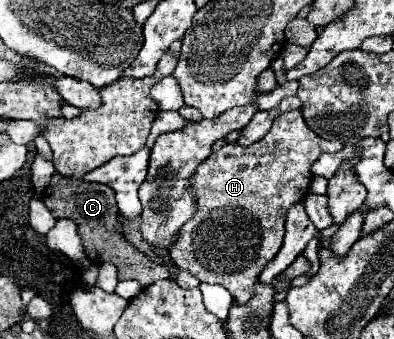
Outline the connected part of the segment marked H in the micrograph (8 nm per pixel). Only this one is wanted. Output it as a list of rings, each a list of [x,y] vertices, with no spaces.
[[[290,110],[290,112],[286,112],[286,114],[280,114],[280,116],[274,120],[270,132],[268,132],[262,140],[254,142],[252,146],[242,148],[240,144],[226,144],[226,146],[222,146],[218,152],[212,152],[212,154],[196,168],[196,172],[194,172],[194,176],[192,176],[190,188],[194,188],[194,200],[196,200],[196,204],[198,204],[198,212],[182,226],[182,232],[178,232],[178,236],[174,236],[174,244],[170,246],[170,258],[174,260],[176,266],[180,266],[182,270],[188,270],[188,272],[190,272],[192,276],[196,276],[200,282],[206,282],[206,284],[220,284],[220,286],[224,286],[224,288],[232,294],[232,298],[234,298],[238,304],[246,304],[246,302],[252,298],[252,294],[254,294],[254,282],[258,280],[258,274],[260,274],[262,268],[278,254],[278,250],[280,250],[280,246],[282,246],[282,240],[284,240],[284,218],[286,218],[288,208],[294,206],[296,202],[300,202],[300,200],[308,194],[308,186],[310,186],[310,180],[312,180],[310,166],[318,160],[318,156],[320,156],[322,152],[334,154],[334,152],[340,152],[342,148],[344,148],[344,142],[338,142],[338,140],[332,140],[332,142],[330,142],[330,140],[322,140],[320,136],[316,136],[316,134],[306,126],[306,122],[304,122],[300,110]]]

